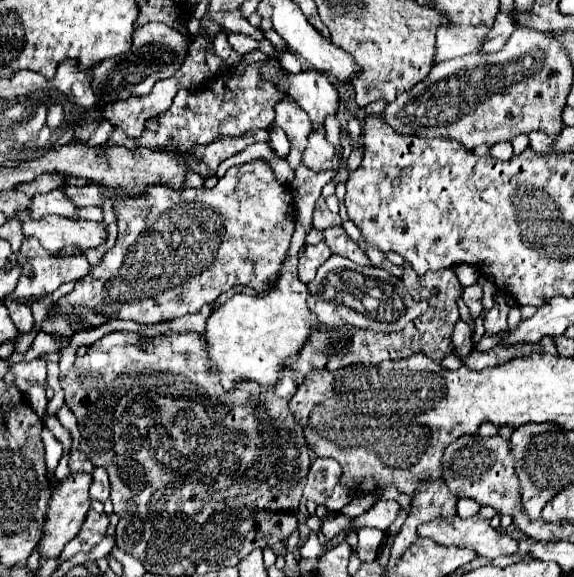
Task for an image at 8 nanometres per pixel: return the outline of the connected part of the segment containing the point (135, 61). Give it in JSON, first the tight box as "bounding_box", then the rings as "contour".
{"bounding_box":[92,22,192,106],"contour":[[[150,22],[146,26],[140,26],[134,32],[134,42],[132,42],[132,48],[128,54],[120,54],[116,58],[102,60],[94,68],[94,74],[92,74],[94,84],[92,86],[96,88],[96,94],[98,94],[96,106],[106,106],[116,100],[124,100],[132,94],[138,94],[138,96],[148,94],[158,80],[170,78],[178,70],[178,66],[188,56],[190,44],[192,44],[192,38],[188,34],[182,34],[166,24]]]}

